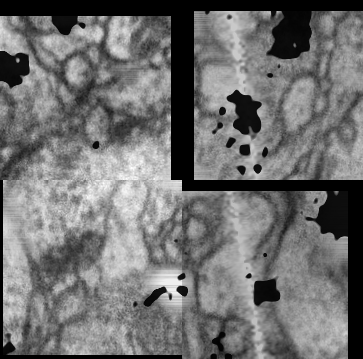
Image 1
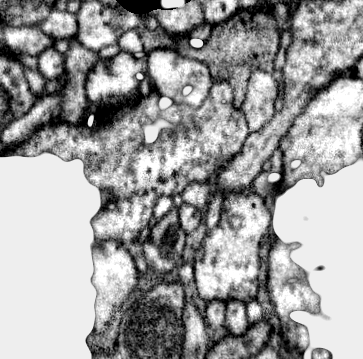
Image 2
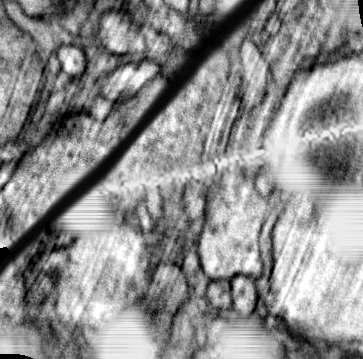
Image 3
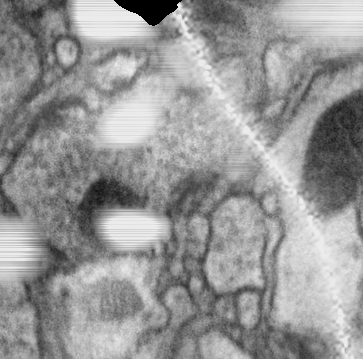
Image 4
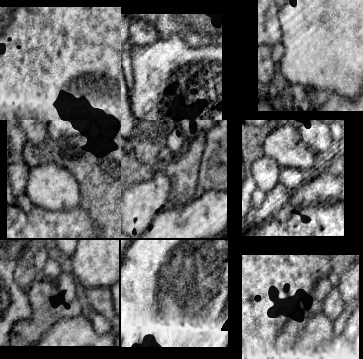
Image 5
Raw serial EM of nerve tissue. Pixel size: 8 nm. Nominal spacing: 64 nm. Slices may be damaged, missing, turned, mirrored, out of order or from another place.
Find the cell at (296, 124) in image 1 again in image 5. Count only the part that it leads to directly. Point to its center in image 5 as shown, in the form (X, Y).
(138, 204)

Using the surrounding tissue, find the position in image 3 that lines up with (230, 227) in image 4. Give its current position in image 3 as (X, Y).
(226, 210)

